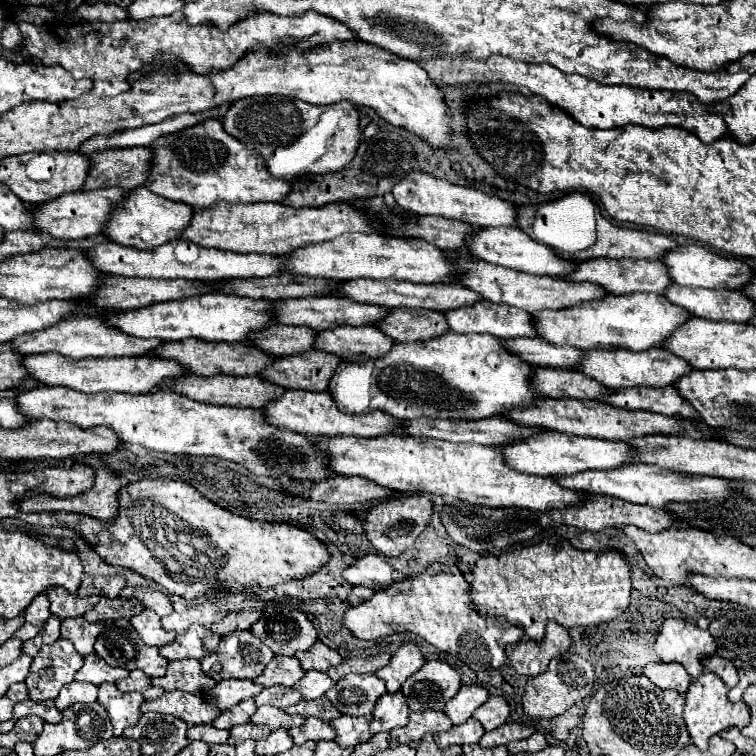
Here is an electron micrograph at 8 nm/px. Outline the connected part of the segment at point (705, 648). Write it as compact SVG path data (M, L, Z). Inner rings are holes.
M668 618L656 638L656 654L664 662L680 662L692 678L702 672L700 660L716 652L716 642L708 630L680 618Z

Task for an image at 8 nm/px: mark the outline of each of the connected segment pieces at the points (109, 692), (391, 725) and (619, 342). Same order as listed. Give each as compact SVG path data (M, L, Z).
M104 682L98 690L98 702L106 708L112 720L114 736L122 736L122 730L136 724L140 718L140 704L144 702L144 696L140 696L140 692L120 692L116 684Z
M394 692L394 694L384 694L378 702L376 702L376 708L372 712L374 720L370 724L372 732L378 734L378 732L384 732L384 730L394 730L398 726L404 726L408 722L408 716L410 716L410 710L408 710L408 704L406 704L406 698L402 692Z
M610 294L608 300L596 300L596 304L580 304L566 308L564 312L536 312L540 318L540 336L552 344L566 344L584 350L634 350L664 348L666 340L690 320L690 312L682 306L668 302L660 294Z

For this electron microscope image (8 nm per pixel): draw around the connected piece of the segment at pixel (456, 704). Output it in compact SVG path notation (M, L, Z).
M480 684L462 686L454 698L448 700L444 712L450 716L454 724L464 724L478 706L482 706L488 700L488 690Z

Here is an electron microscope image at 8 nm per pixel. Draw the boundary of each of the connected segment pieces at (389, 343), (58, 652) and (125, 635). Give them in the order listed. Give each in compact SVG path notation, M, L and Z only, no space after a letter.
M334 328L324 330L320 338L316 338L318 350L332 352L344 360L360 354L368 358L382 358L394 344L396 340L388 338L380 328Z
M56 640L54 644L44 644L30 664L30 674L24 680L28 686L28 696L34 702L54 700L62 686L74 680L74 674L84 664L84 656L72 648L70 640Z
M126 618L110 620L104 624L100 636L94 642L94 652L112 666L140 668L148 676L164 676L168 660L160 656L156 646L146 646L138 632Z

